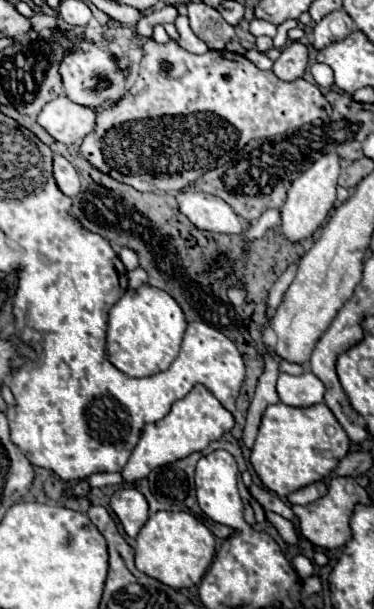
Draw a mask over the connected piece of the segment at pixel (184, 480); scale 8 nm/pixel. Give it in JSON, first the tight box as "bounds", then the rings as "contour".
{"bounds":[140,448,214,522],"contour":[[[206,448],[204,452],[190,454],[184,460],[178,460],[174,464],[166,464],[162,468],[156,468],[150,472],[150,476],[140,480],[140,492],[146,496],[150,504],[150,512],[158,510],[174,510],[174,512],[192,512],[198,520],[206,522],[202,518],[202,512],[196,502],[196,488],[194,488],[194,466],[200,456],[208,454],[214,448]]]}

